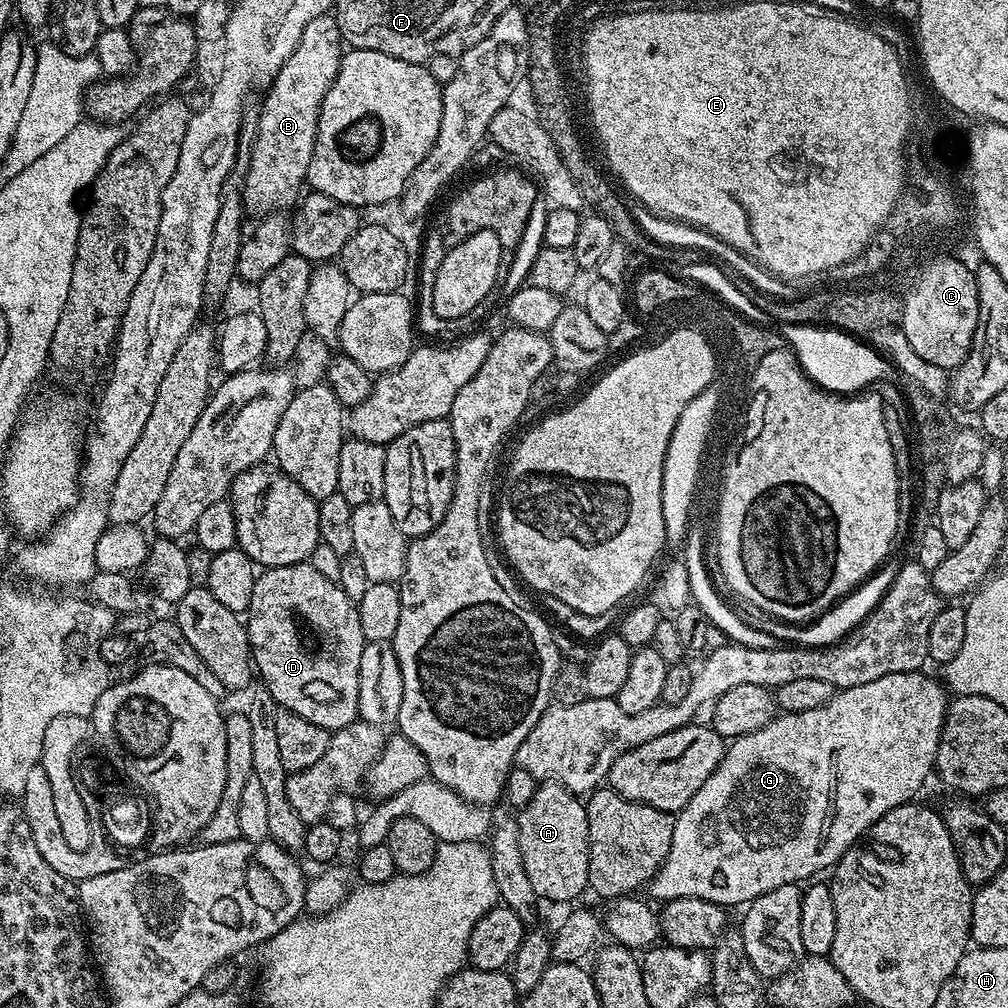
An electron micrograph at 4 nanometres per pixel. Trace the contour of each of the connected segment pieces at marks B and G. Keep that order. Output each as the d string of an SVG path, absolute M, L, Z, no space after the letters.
M329 14L314 18L302 30L302 38L298 46L294 46L294 54L286 58L282 70L272 79L263 93L264 102L259 103L260 117L258 118L258 134L252 143L250 154L250 166L244 175L244 210L249 217L263 218L273 215L283 205L295 205L301 195L300 187L306 184L310 158L314 152L314 138L318 128L318 114L322 102L326 98L326 90L334 82L334 78L340 69L340 63L344 57L346 45L340 31L335 15Z
M917 670L915 672L903 672L902 674L886 674L882 678L874 678L874 682L862 682L862 686L850 686L849 688L842 688L837 691L835 696L830 698L830 702L826 702L826 706L818 706L818 710L802 710L801 712L786 712L778 714L773 718L769 724L762 726L762 730L754 730L754 734L746 734L740 736L737 740L731 741L727 745L722 762L718 766L718 770L714 770L714 774L710 774L710 778L706 778L706 782L702 782L698 794L694 794L694 798L690 798L690 802L686 802L686 806L675 813L674 816L674 838L670 842L670 854L666 854L664 864L654 873L651 880L646 885L646 892L649 892L654 899L659 902L667 902L670 900L677 900L683 896L697 896L703 900L709 900L721 906L729 906L728 904L740 904L739 906L747 906L754 898L758 898L762 894L766 894L770 890L778 890L778 886L786 886L787 884L800 884L801 882L811 881L819 874L823 868L831 869L836 861L840 860L846 854L846 850L851 848L853 844L857 843L867 833L869 828L874 826L874 822L878 822L878 818L882 818L892 808L897 808L903 804L909 803L913 799L912 796L924 783L928 780L928 775L933 775L936 766L936 755L938 754L938 742L942 734L943 718L946 714L950 703L949 693L946 691L945 685L939 679L936 680L932 676L927 676L927 671Z

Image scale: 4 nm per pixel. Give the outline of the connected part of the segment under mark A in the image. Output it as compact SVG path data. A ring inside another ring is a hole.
M555 782L541 783L534 798L530 798L530 802L519 809L515 822L522 863L541 901L572 900L582 895L584 888L586 892L590 871L588 810L585 801L577 793Z

